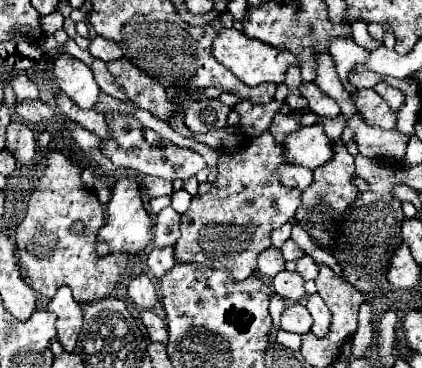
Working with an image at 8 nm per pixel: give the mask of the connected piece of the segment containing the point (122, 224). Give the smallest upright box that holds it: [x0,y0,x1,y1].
[97,177,153,255]

